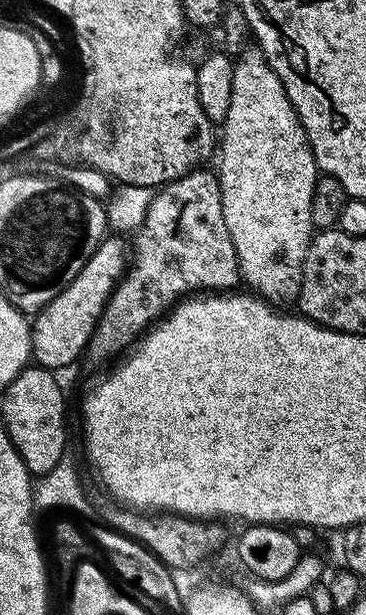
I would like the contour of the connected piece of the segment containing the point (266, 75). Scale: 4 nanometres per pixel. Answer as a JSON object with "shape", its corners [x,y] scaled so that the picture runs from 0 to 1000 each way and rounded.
{"shape":[[[661,94],[639,104],[634,156],[617,193],[601,202],[601,252],[593,255],[590,285],[607,311],[612,367],[634,387],[645,407],[658,454],[686,462],[702,480],[740,496],[792,494],[825,480],[825,433],[836,428],[836,408],[863,372],[852,361],[852,315],[874,285],[858,247],[836,223],[831,205],[809,179],[787,166],[716,169],[716,154],[749,156],[770,150],[765,127],[724,98]]]}

